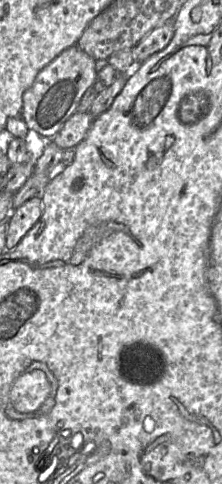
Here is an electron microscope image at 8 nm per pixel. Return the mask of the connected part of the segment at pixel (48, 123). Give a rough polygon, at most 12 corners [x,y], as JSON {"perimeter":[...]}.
{"perimeter":[[74,45],[22,96],[28,129],[54,137],[100,63]]}

